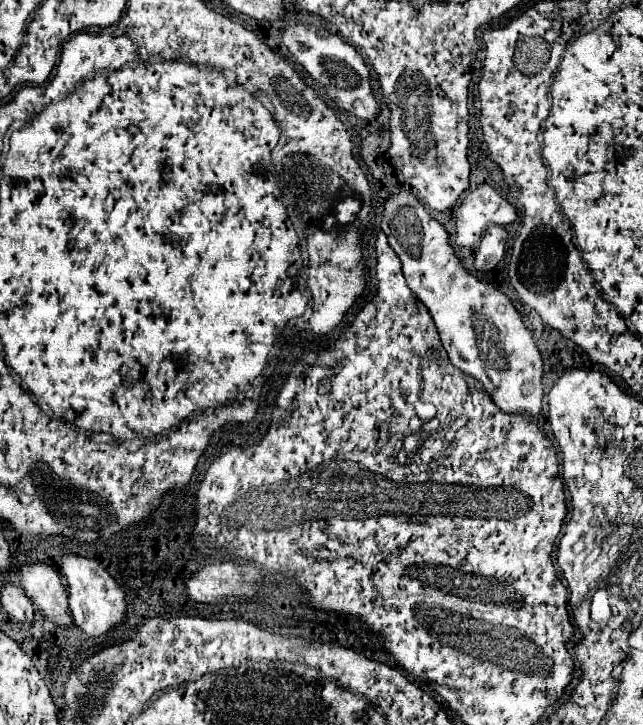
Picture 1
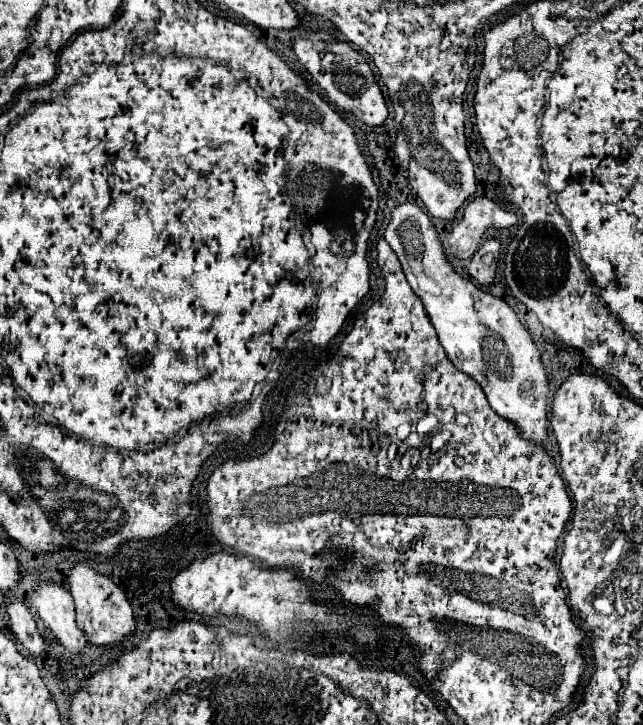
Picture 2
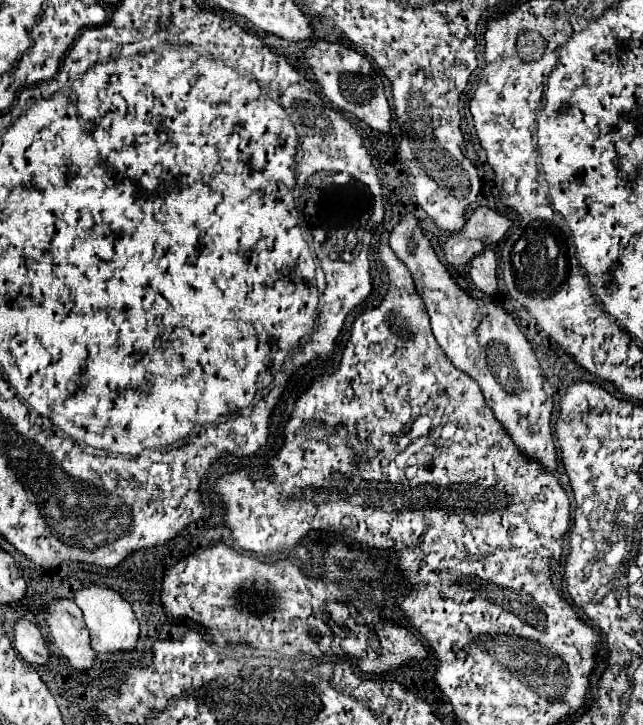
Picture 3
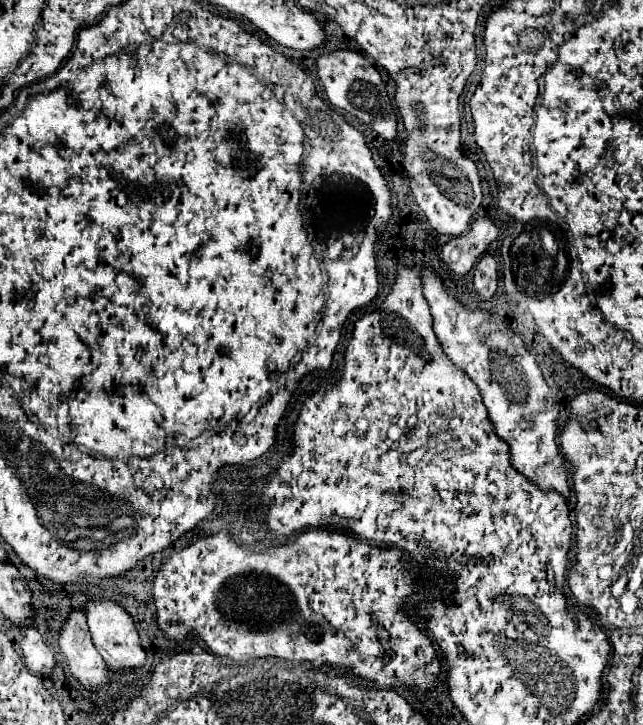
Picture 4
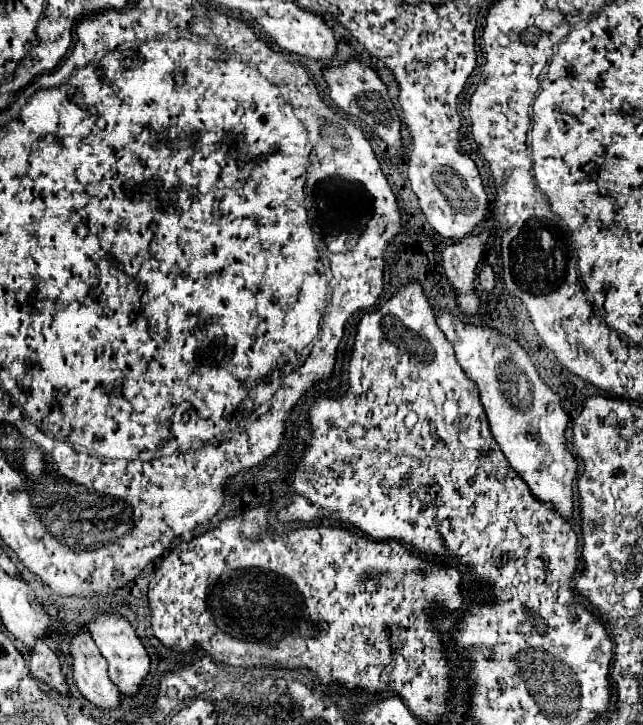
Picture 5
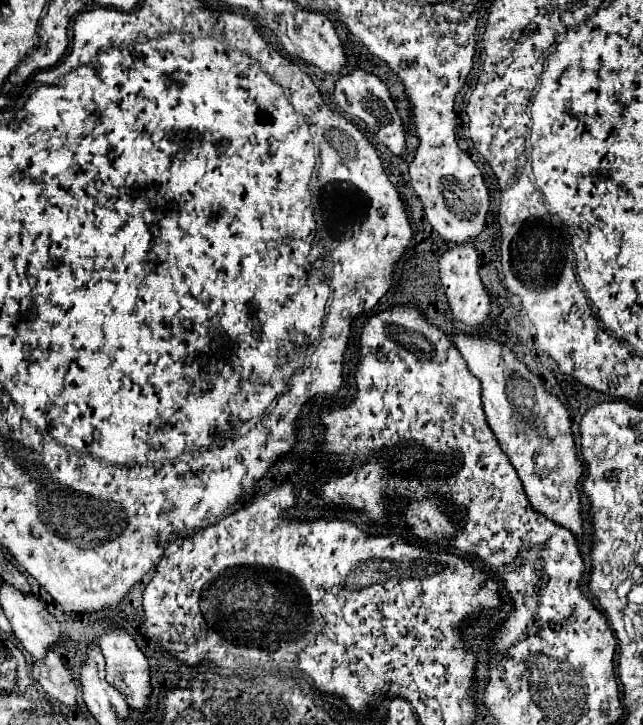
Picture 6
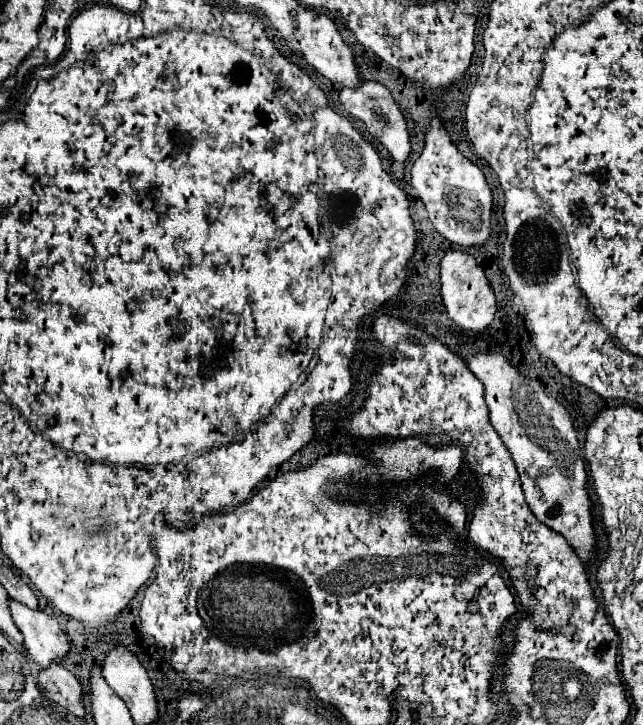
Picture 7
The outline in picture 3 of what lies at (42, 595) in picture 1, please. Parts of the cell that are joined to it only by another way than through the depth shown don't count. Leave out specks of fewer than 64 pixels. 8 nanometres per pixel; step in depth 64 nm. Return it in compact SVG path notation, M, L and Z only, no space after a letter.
M56 600L44 610L46 624L60 652L76 672L90 672L98 654L90 646L90 636L80 608L72 600Z

